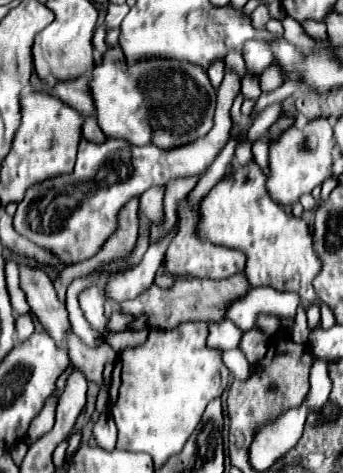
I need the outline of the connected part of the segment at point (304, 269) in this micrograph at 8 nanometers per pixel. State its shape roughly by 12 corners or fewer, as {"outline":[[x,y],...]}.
{"outline":[[254,159],[200,203],[198,237],[246,255],[246,279],[316,301],[302,219]]}

